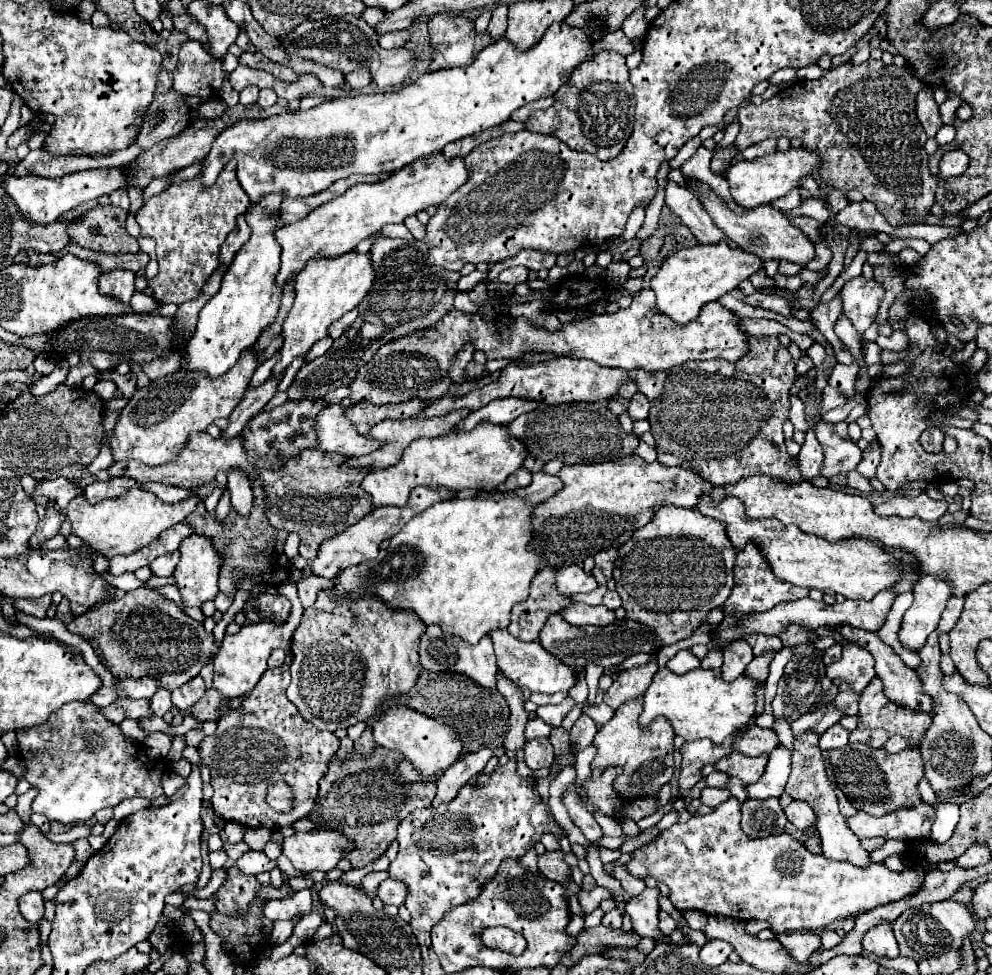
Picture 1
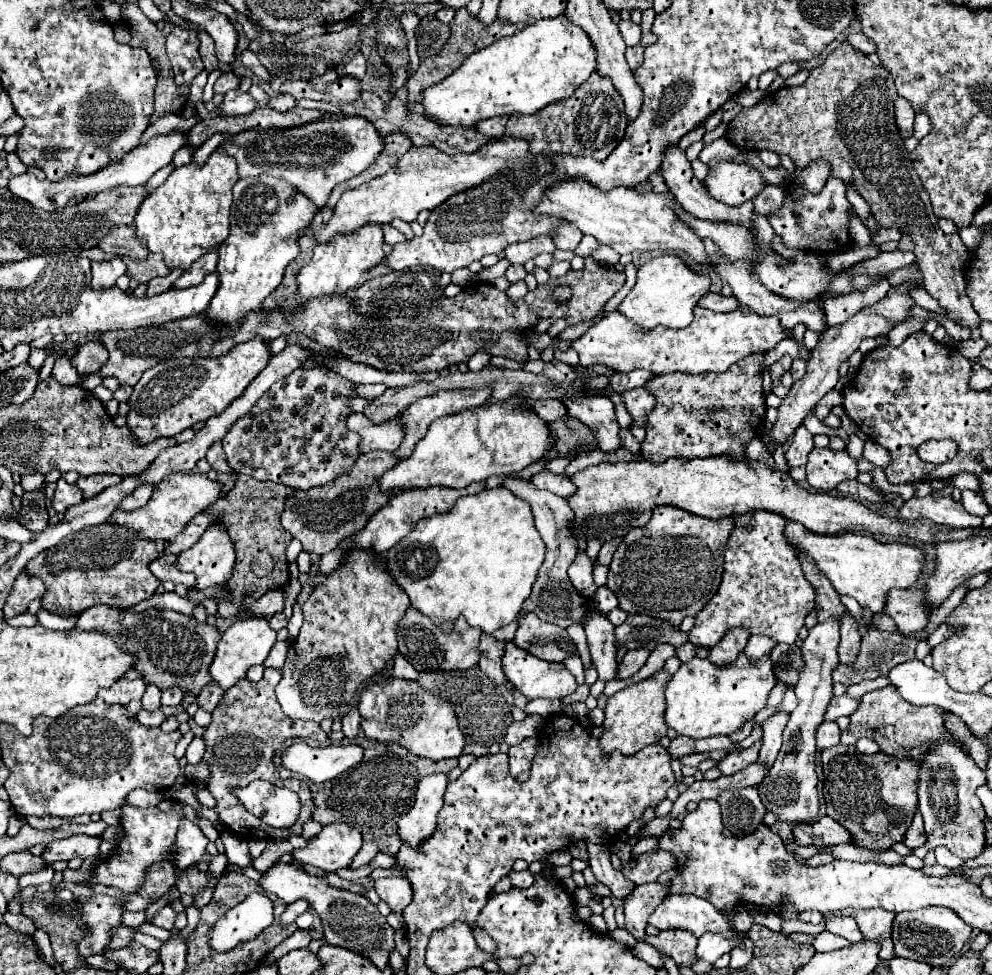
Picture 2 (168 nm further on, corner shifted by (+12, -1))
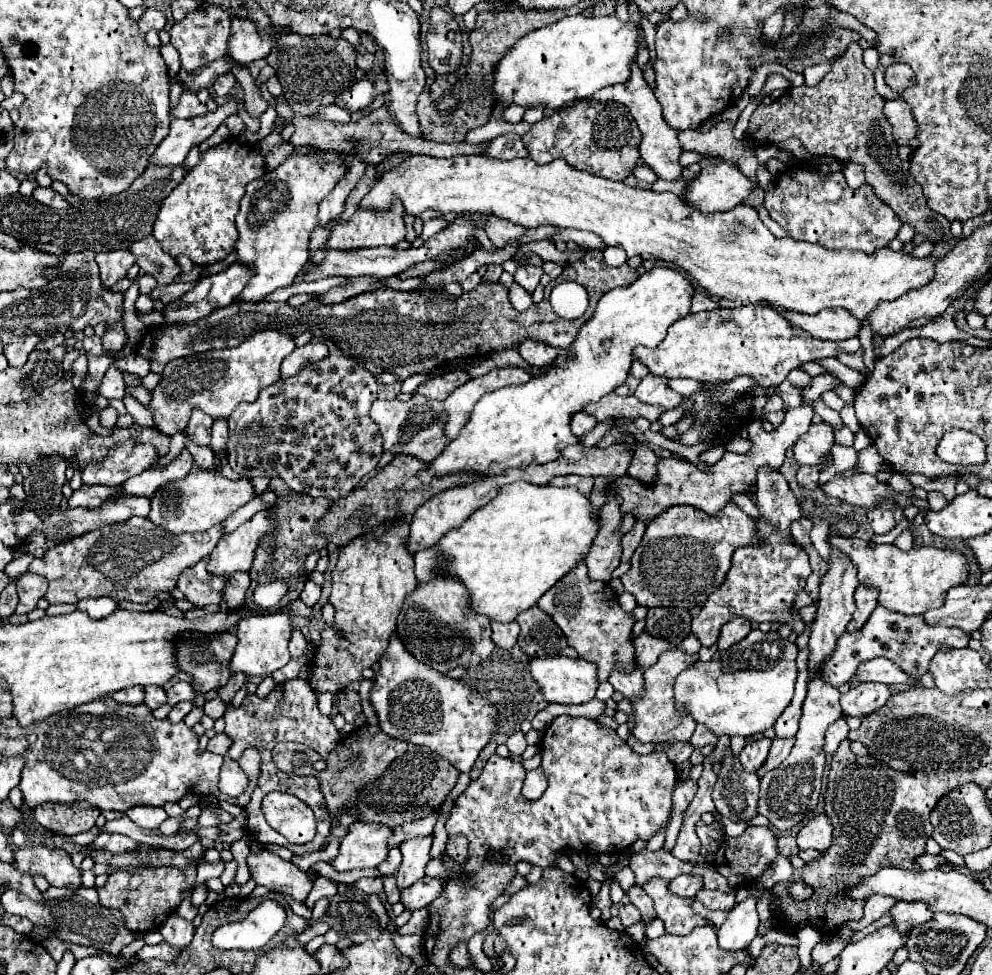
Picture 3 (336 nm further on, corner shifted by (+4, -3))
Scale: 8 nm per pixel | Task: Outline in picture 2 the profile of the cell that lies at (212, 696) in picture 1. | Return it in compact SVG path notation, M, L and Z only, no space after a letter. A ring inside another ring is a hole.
M215 682L207 684L207 686L197 694L199 708L203 708L203 710L207 710L207 712L213 712L213 708L219 704L221 696L223 696L223 688L221 688L219 684L215 684Z

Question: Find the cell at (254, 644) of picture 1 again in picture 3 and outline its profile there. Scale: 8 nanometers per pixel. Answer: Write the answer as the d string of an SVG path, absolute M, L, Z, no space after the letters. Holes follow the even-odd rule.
M283 612L275 614L259 614L243 618L237 626L237 648L233 652L233 658L229 662L231 672L241 672L247 676L267 676L279 668L283 668L291 656L289 656L289 638L291 638L291 620Z

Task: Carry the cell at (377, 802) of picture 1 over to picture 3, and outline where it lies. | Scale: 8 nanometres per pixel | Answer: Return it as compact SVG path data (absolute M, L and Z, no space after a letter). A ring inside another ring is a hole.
M363 724L349 736L345 736L343 748L335 748L329 758L347 758L347 750L361 750L363 760L357 764L347 764L345 768L329 764L325 772L307 768L311 776L319 778L321 792L331 816L351 814L359 810L361 822L379 822L389 828L415 822L427 818L441 806L461 774L455 766L451 766L429 748L389 738L381 732L379 726L371 724Z

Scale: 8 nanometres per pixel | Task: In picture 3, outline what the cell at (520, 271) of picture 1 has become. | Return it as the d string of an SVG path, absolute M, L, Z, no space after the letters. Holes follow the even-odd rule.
M527 264L527 266L521 266L521 268L515 272L515 282L517 282L519 286L523 286L525 290L533 292L533 290L535 290L535 286L539 284L541 274L543 274L543 268Z

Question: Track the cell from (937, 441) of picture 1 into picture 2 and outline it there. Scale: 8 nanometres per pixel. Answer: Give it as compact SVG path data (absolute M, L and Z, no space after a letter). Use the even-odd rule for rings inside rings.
M929 440L919 446L919 458L931 464L949 462L957 454L959 446L953 440Z

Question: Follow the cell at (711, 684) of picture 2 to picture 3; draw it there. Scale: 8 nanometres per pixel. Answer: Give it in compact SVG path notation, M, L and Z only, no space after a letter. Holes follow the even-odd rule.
M751 630L751 634L739 644L731 646L731 650L721 650L709 662L695 662L695 666L683 670L675 680L675 706L681 714L689 714L697 724L705 726L715 736L751 736L763 732L773 726L793 698L797 678L795 658L797 646L787 638L781 638L779 632Z

